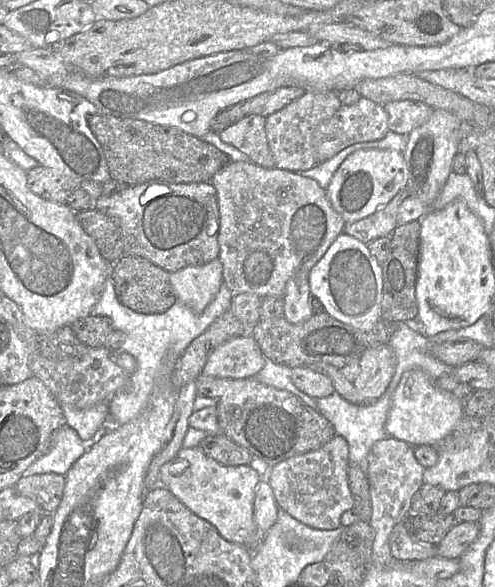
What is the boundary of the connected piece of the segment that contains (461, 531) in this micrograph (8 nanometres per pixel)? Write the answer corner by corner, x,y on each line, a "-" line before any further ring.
458,522
437,545
437,557
458,559
475,541
479,531
478,522

